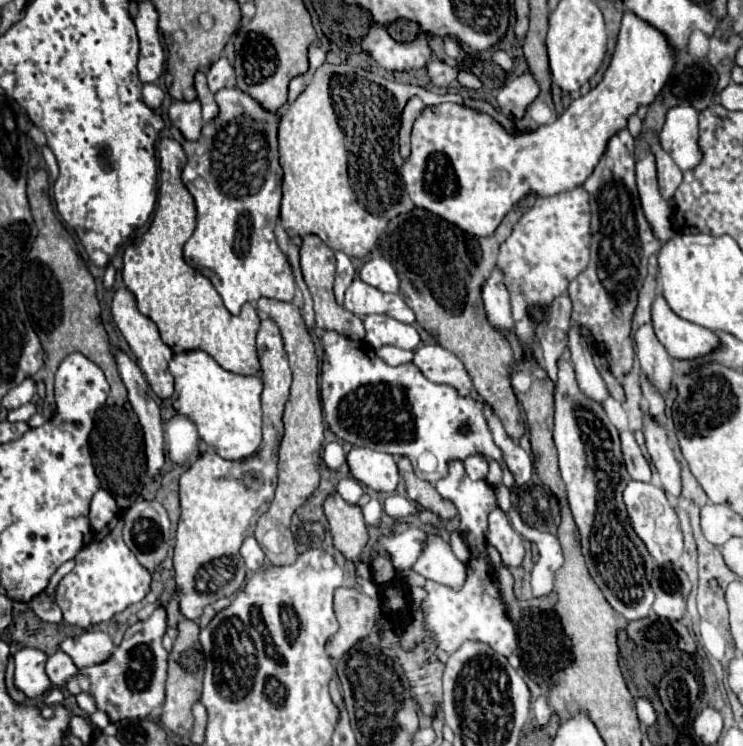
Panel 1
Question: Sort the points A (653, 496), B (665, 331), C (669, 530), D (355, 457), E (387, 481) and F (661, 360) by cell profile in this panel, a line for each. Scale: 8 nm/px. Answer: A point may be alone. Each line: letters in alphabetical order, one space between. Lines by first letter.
A C
B
D E
F

